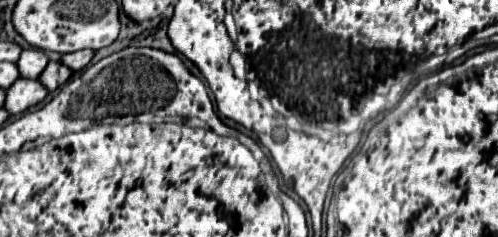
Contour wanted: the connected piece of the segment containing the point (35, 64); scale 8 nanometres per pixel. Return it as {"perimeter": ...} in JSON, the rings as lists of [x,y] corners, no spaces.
{"perimeter":[[[24,50],[20,60],[18,60],[20,76],[38,78],[48,62],[50,62],[50,58],[48,58],[46,52],[42,52],[42,50]]]}

